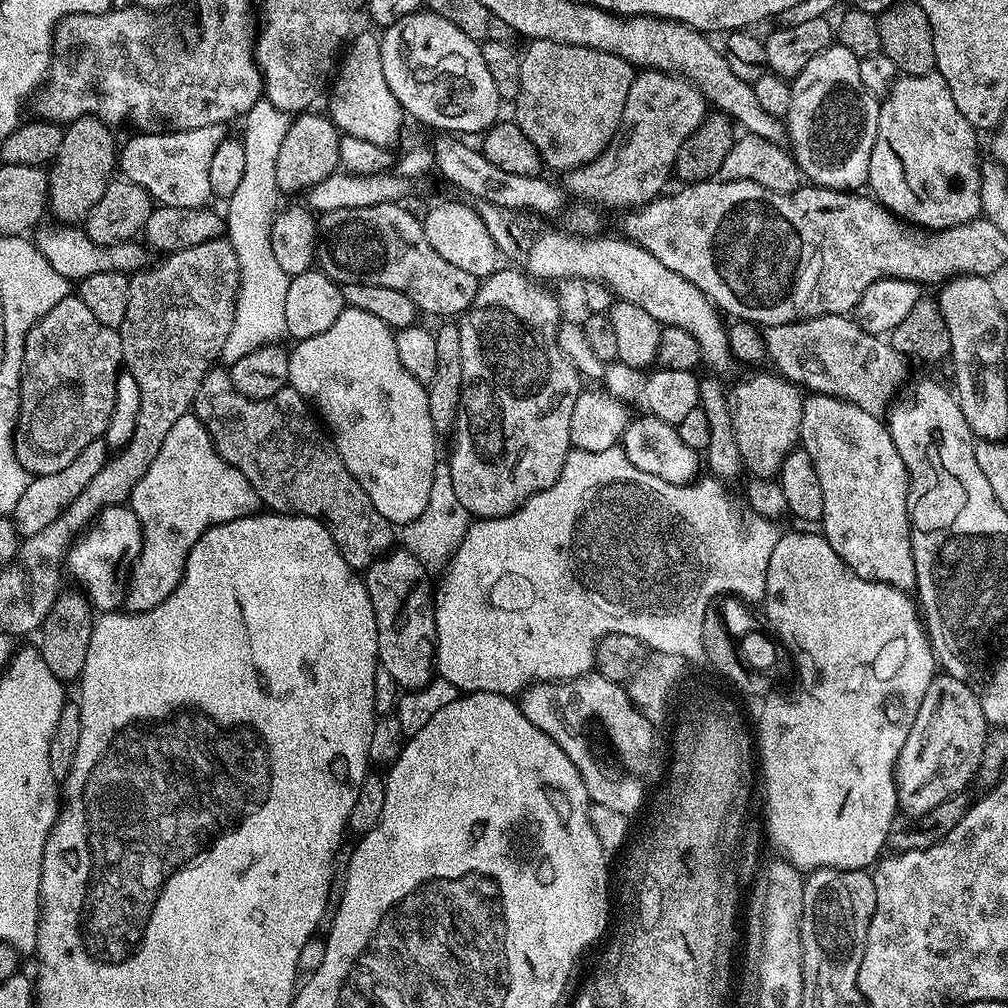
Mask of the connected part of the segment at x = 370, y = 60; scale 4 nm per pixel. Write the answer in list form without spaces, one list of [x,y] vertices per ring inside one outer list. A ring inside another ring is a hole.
[[[370,32],[357,34],[353,35],[345,47],[333,77],[333,88],[328,92],[328,116],[343,135],[390,148],[402,132],[406,113],[386,83],[379,37]]]

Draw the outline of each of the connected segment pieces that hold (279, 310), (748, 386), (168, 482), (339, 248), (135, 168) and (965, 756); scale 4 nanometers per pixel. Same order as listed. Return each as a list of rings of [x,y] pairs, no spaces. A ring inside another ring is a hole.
[[[261,98],[247,116],[243,117],[244,136],[242,143],[246,150],[246,167],[242,173],[242,183],[238,190],[227,197],[228,212],[226,211],[226,232],[232,242],[232,249],[238,258],[240,267],[240,289],[236,291],[236,309],[234,310],[234,326],[230,326],[230,335],[226,337],[226,346],[222,357],[225,365],[231,366],[238,358],[246,358],[254,350],[274,344],[286,333],[286,290],[290,277],[282,266],[274,259],[274,246],[270,246],[272,237],[272,221],[276,219],[278,205],[282,193],[276,181],[276,159],[282,147],[282,138],[286,138],[286,130],[290,130],[293,117],[283,112],[278,106],[271,104],[268,99]]]
[[[771,375],[752,376],[730,392],[734,438],[738,438],[745,469],[756,478],[779,477],[782,462],[800,444],[805,393],[783,376]]]
[[[189,414],[178,418],[166,434],[158,458],[134,486],[130,507],[144,531],[140,557],[132,565],[124,594],[123,607],[133,613],[154,610],[180,585],[190,550],[207,528],[253,515],[261,503],[248,479],[218,454],[203,422]]]
[[[399,203],[362,206],[356,209],[340,209],[323,213],[318,220],[316,260],[319,271],[343,286],[346,284],[377,284],[390,286],[390,290],[402,290],[414,301],[421,313],[429,312],[440,318],[459,317],[478,294],[482,280],[468,274],[450,262],[446,262],[424,237],[424,226]]]
[[[211,124],[210,126],[198,126],[194,130],[177,132],[175,130],[157,131],[157,136],[152,134],[132,134],[128,141],[123,141],[118,152],[118,168],[123,179],[132,184],[142,186],[153,201],[160,206],[182,206],[183,208],[202,208],[209,203],[208,171],[210,170],[210,158],[214,158],[214,150],[226,139],[226,128],[223,124]]]
[[[938,674],[930,682],[930,690],[926,690],[926,698],[922,698],[922,706],[918,706],[918,718],[914,718],[914,726],[910,726],[910,734],[906,734],[906,746],[896,759],[896,803],[899,811],[908,818],[925,816],[934,806],[959,796],[971,780],[980,771],[982,754],[988,741],[990,725],[982,714],[982,706],[978,698],[958,678],[947,674]]]

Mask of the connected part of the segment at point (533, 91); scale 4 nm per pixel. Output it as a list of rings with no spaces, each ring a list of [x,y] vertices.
[[[533,40],[527,46],[529,48],[526,50],[523,49],[520,57],[520,93],[514,102],[514,108],[516,108],[514,123],[522,130],[522,134],[526,134],[526,138],[530,138],[530,142],[534,142],[541,161],[547,167],[549,164],[550,167],[557,168],[561,174],[567,174],[574,168],[580,168],[583,164],[589,164],[591,160],[596,160],[598,154],[602,154],[606,150],[606,146],[612,141],[620,125],[622,110],[626,106],[626,94],[630,94],[630,82],[634,82],[636,72],[633,65],[626,63],[622,58],[618,58],[614,54],[603,52],[597,48],[574,46],[573,44],[563,44],[562,42],[554,42],[553,40]]]

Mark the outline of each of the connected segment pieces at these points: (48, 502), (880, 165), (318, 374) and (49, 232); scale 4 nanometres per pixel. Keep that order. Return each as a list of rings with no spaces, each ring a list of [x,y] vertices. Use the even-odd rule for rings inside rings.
[[[98,439],[90,442],[90,446],[86,446],[86,450],[82,450],[82,454],[78,454],[78,458],[74,458],[70,466],[66,466],[66,470],[58,470],[58,474],[32,476],[26,490],[16,499],[16,505],[10,513],[10,519],[15,524],[17,533],[21,537],[33,536],[38,534],[38,530],[50,526],[50,522],[54,522],[54,518],[58,518],[58,514],[62,514],[62,510],[66,510],[66,506],[70,506],[70,502],[78,498],[78,494],[82,494],[82,489],[94,479],[94,474],[98,474],[98,470],[104,468],[109,458],[108,445],[103,439]]]
[[[935,71],[925,76],[901,75],[887,96],[880,100],[878,134],[874,150],[870,154],[868,183],[871,195],[889,212],[905,214],[913,225],[925,230],[953,228],[981,215],[980,164],[976,160],[977,129],[962,118],[958,106],[954,106],[954,94],[946,86],[946,78]]]
[[[345,307],[338,318],[334,318],[330,330],[322,330],[322,334],[314,334],[314,338],[301,340],[295,347],[288,357],[289,385],[315,411],[316,408],[320,411],[319,419],[330,433],[346,470],[350,470],[362,490],[366,490],[370,502],[374,502],[374,510],[394,526],[403,526],[418,518],[430,495],[431,479],[438,461],[438,433],[434,422],[430,422],[427,387],[419,384],[404,369],[402,362],[398,362],[393,329],[374,318],[374,314],[366,314],[366,310]]]
[[[45,216],[36,223],[32,231],[32,241],[43,257],[50,262],[50,266],[69,282],[79,282],[91,274],[98,273],[135,274],[143,271],[150,262],[149,249],[141,241],[116,241],[107,245],[96,243],[88,236],[85,229],[70,224],[61,226],[59,221],[50,216]]]

